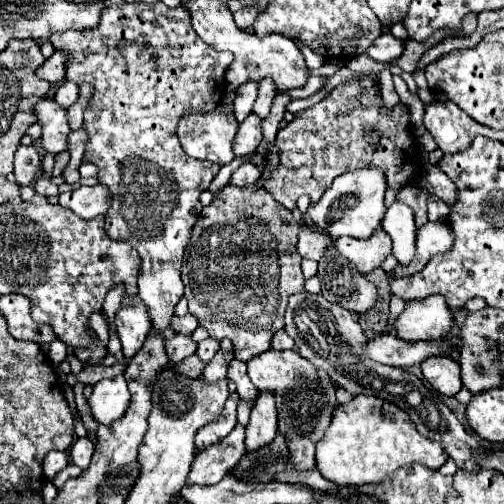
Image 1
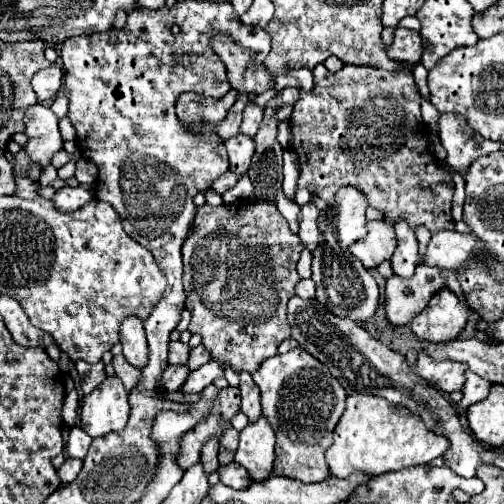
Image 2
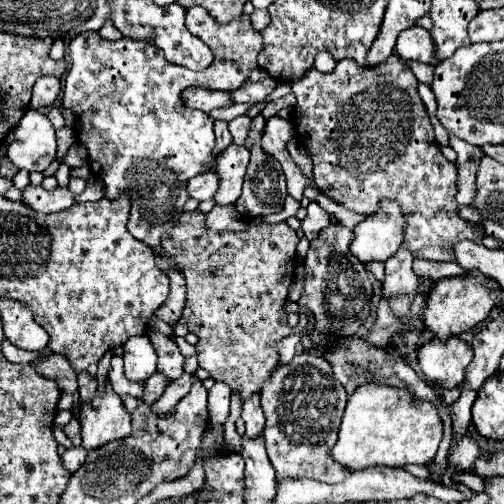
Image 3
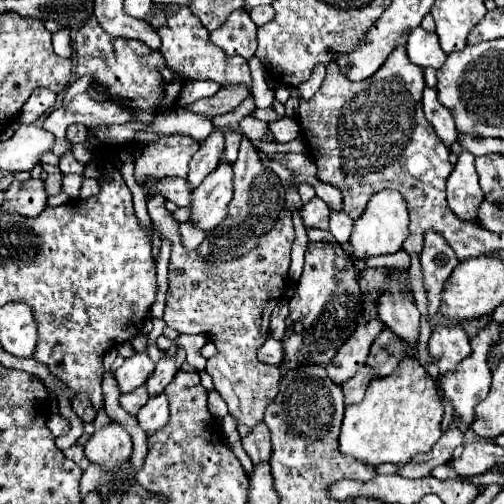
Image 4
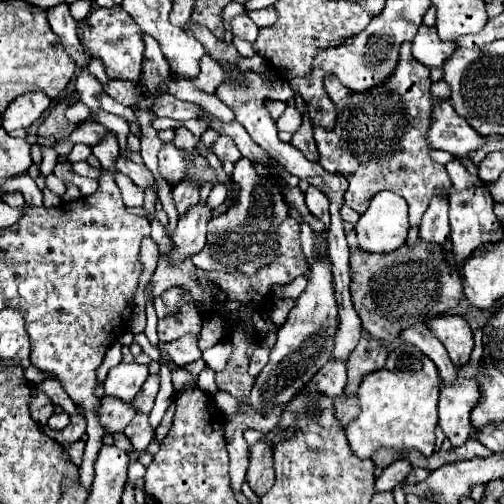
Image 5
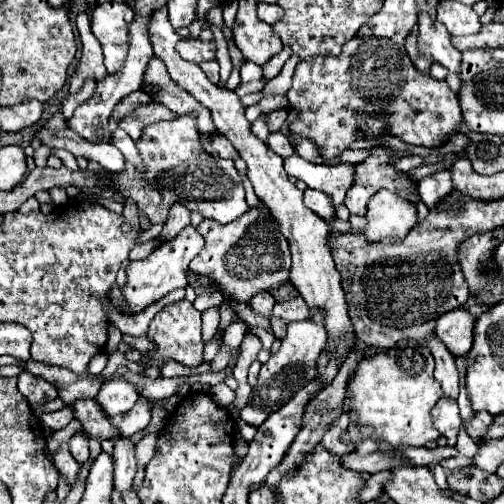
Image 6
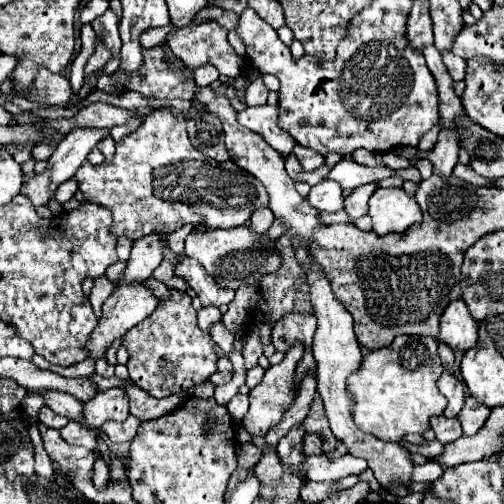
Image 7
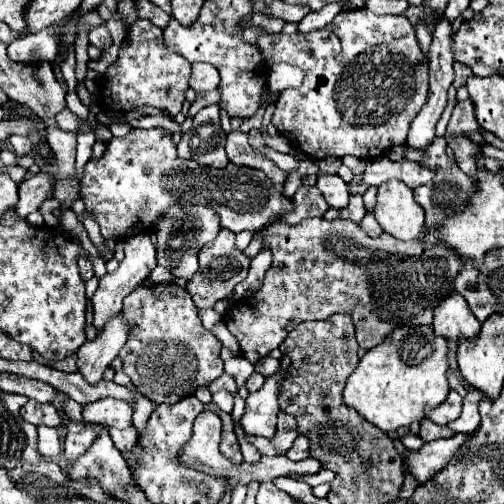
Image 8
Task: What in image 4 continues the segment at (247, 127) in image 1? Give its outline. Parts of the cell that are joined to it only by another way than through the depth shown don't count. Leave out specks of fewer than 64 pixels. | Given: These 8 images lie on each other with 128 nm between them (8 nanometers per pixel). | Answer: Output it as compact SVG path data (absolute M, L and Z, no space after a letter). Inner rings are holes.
M220 164L192 194L190 222L200 230L214 230L226 216L232 200L232 166Z

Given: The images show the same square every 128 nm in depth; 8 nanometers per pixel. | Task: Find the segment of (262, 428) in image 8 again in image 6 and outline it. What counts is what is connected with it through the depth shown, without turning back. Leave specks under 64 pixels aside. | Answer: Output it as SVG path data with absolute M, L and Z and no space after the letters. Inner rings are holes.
M320 312L312 314L310 320L292 322L288 326L286 338L282 340L280 350L262 366L258 384L252 388L250 402L243 408L242 412L239 412L239 418L244 420L246 424L258 428L272 412L276 412L276 408L282 408L288 400L292 400L292 396L300 388L304 388L304 384L314 380L316 360L318 360L320 352L324 350L324 344L326 344L326 330L324 330L324 322L322 322Z

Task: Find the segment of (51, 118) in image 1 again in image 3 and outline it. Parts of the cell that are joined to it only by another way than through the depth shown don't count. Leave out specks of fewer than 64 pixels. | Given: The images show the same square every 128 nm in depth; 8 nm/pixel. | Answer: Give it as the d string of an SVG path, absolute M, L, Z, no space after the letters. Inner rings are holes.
M28 110L14 128L14 142L8 144L8 158L16 168L44 172L56 156L56 136L48 118L38 110Z

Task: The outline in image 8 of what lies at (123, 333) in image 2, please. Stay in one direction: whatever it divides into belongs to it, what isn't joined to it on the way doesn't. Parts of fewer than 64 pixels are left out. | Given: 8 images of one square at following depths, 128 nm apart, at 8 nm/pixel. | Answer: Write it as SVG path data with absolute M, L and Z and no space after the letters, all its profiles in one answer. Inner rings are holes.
M106 398L96 400L88 406L84 406L84 420L92 424L104 424L114 428L130 428L132 426L132 408L128 402Z

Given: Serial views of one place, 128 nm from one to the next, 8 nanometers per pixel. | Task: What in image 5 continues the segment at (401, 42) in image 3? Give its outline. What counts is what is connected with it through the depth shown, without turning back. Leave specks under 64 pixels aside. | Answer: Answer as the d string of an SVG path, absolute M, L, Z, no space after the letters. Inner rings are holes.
M422 24L418 28L418 34L412 42L412 54L418 62L422 62L424 66L432 68L444 66L444 60L448 60L448 56L452 56L452 52L456 50L454 42L444 42L440 40L438 32L434 26L426 26Z

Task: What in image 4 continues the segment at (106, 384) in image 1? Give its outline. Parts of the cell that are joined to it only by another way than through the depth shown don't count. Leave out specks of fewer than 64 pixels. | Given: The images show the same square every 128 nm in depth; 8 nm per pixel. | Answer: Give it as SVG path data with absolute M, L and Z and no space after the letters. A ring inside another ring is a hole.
M112 422L106 428L94 432L94 436L84 446L84 452L90 462L96 462L110 472L118 472L130 460L132 440L118 422Z

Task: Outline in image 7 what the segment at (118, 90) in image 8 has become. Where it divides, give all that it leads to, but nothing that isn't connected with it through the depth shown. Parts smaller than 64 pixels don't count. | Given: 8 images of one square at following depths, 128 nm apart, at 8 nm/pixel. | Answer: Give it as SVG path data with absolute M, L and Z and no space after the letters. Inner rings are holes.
M154 46L154 48L144 48L142 50L142 64L136 72L128 74L128 82L124 84L126 90L130 92L138 92L144 98L158 98L158 100L174 100L174 98L182 98L182 100L192 100L192 88L194 88L194 80L180 80L180 76L176 76L176 72L184 72L186 76L192 76L192 70L178 60L172 50L168 52L168 56L172 56L172 60L168 60L168 56L164 56L164 48Z

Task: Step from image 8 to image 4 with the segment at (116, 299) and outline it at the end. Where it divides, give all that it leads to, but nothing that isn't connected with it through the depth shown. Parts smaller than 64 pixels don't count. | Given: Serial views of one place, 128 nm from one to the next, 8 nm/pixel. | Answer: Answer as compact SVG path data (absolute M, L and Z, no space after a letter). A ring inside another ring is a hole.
M212 132L190 160L188 184L192 184L192 190L198 188L200 182L218 168L218 158L222 152L224 152L224 134Z

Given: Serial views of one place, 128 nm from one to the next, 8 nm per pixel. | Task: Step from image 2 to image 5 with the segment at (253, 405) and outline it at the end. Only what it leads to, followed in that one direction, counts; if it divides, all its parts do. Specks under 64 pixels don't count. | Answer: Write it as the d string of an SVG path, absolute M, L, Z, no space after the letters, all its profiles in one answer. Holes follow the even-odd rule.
M262 440L250 446L250 468L246 480L258 498L264 496L264 492L268 492L268 488L274 484L272 450Z

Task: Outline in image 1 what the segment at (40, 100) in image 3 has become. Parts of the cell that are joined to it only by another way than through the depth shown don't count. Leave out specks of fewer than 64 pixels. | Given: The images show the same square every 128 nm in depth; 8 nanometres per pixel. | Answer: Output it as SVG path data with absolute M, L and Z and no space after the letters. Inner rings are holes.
M54 52L42 64L42 68L38 68L38 78L46 80L50 84L60 84L66 74L66 62L68 62L68 56L64 52Z

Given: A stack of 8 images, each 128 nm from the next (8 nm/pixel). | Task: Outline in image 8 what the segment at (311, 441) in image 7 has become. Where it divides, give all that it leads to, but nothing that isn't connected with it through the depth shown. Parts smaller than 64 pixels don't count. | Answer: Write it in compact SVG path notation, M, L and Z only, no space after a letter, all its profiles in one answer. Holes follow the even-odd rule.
M298 436L292 444L292 448L286 452L286 456L290 460L304 460L308 456L308 438L306 436Z

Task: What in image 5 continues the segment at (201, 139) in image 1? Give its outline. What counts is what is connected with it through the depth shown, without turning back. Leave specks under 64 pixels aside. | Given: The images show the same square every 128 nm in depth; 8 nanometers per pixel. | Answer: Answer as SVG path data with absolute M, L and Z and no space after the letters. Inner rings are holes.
M202 56L199 66L200 76L196 80L192 80L194 86L208 92L208 94L214 94L216 88L220 86L220 80L224 80L224 70L210 56Z

